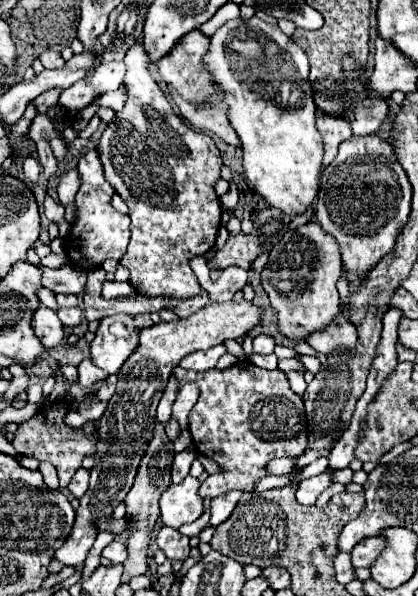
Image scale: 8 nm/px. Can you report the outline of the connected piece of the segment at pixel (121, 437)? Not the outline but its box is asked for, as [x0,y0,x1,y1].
[54,301,262,565]

